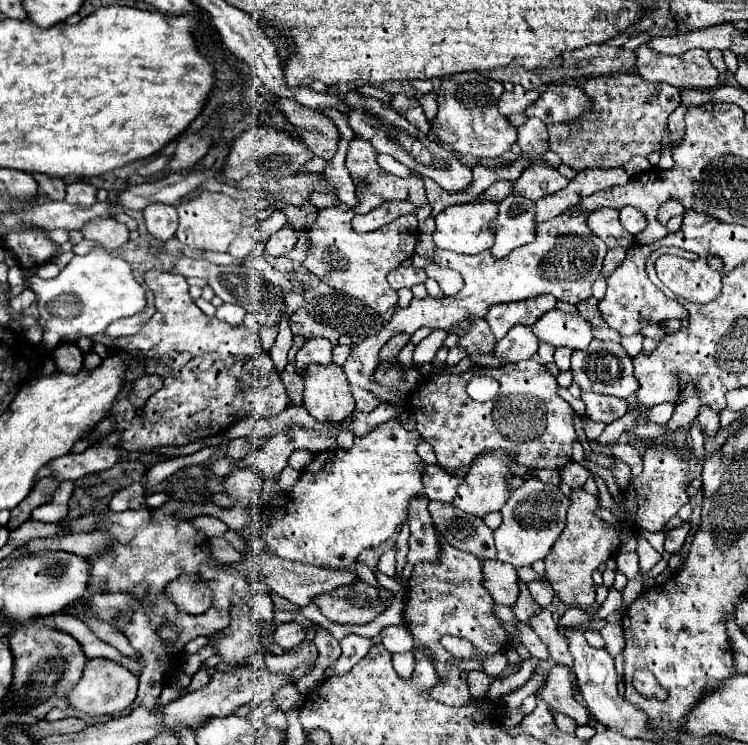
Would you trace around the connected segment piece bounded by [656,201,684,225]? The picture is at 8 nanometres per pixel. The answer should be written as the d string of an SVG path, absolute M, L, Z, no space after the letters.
M666 201L666 203L660 207L656 219L658 219L662 225L666 225L666 221L668 221L670 217L682 215L682 213L684 213L684 209L680 209L680 203L678 203L678 201Z

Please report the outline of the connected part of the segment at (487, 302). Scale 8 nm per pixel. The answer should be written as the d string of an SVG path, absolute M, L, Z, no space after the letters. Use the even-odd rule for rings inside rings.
M572 205L562 215L538 223L536 225L536 239L528 245L522 245L514 249L508 257L500 261L492 261L490 251L484 251L480 255L460 255L452 251L436 251L432 255L432 261L450 267L454 271L460 271L464 277L464 287L460 289L458 297L446 297L446 299L412 299L412 303L406 309L398 309L392 319L376 333L366 339L362 339L358 345L352 347L350 357L342 365L348 383L352 387L362 387L374 393L380 401L392 405L392 407L404 407L406 399L402 399L402 393L394 391L392 387L382 387L374 383L374 369L376 369L376 355L382 349L382 345L392 339L398 333L414 335L420 327L430 329L450 329L464 321L468 315L476 313L476 317L484 317L490 305L496 303L510 303L510 301L524 301L530 297L538 297L544 293L554 295L560 301L568 303L580 303L592 297L592 285L600 275L604 257L606 257L606 243L592 233L588 227L588 213L580 211L574 213L578 205Z

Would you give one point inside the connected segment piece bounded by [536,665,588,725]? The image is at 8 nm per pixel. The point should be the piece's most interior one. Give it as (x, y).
(558, 689)

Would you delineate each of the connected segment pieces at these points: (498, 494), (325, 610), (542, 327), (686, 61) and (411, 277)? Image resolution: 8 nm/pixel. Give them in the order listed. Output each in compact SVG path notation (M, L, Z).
M490 451L474 459L468 477L458 487L452 505L464 513L486 517L490 511L500 511L510 493L506 487L506 475L510 475L510 457Z
M360 579L352 585L342 585L334 591L316 595L312 597L312 603L316 603L322 615L326 615L330 621L350 625L366 625L384 611L378 589L366 587L366 583Z
M560 309L544 313L532 325L532 331L540 343L548 343L554 349L588 349L592 341L592 327L586 323L586 319L580 313L564 313Z
M648 45L636 49L638 73L646 81L664 81L680 91L684 89L712 89L718 85L718 71L712 67L708 53L692 49L684 55L668 57L654 53Z
M408 265L408 267L400 267L400 269L394 269L392 273L388 273L388 283L394 291L402 289L402 287L412 287L412 285L420 285L426 281L426 273L424 269L416 269L414 265Z

